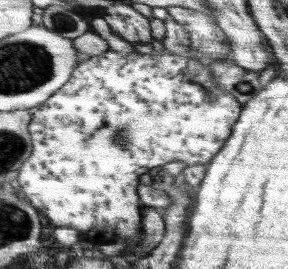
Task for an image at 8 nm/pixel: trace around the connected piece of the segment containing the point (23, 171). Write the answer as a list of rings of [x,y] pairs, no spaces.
[[[166,48],[158,53],[153,49],[153,55],[142,55],[133,51],[132,55],[118,55],[116,52],[108,49],[103,55],[90,56],[84,62],[79,62],[74,68],[70,79],[58,89],[54,95],[46,103],[42,102],[40,109],[34,111],[32,115],[32,125],[30,135],[32,135],[32,149],[30,157],[20,166],[17,181],[22,187],[26,199],[32,204],[34,209],[40,213],[44,213],[49,219],[51,226],[70,227],[77,229],[83,234],[85,239],[92,241],[94,244],[112,243],[117,239],[124,239],[127,246],[121,252],[127,249],[133,249],[135,243],[139,242],[143,235],[143,225],[141,222],[139,197],[137,194],[137,185],[140,176],[144,173],[154,173],[161,169],[161,166],[170,163],[170,161],[182,161],[187,166],[208,164],[209,161],[223,148],[226,140],[230,137],[233,125],[238,122],[242,107],[233,95],[226,93],[220,89],[213,81],[213,73],[206,70],[206,61],[196,56],[192,52],[184,52],[184,54],[172,54]]]

